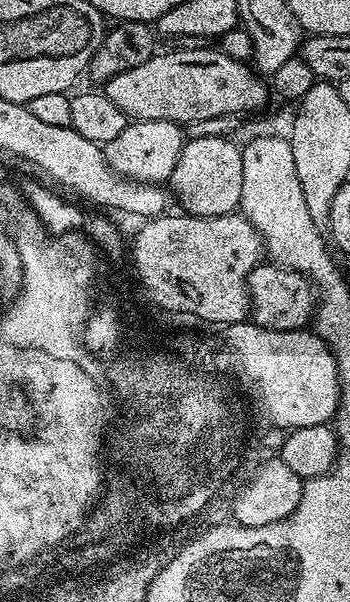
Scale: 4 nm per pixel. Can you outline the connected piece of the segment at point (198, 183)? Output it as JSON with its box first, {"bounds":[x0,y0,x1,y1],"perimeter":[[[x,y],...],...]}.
{"bounds":[169,137,243,216],"perimeter":[[[205,137],[187,140],[181,150],[181,158],[177,158],[177,166],[173,166],[173,174],[169,181],[170,191],[174,199],[188,216],[229,216],[239,208],[241,198],[241,170],[243,169],[243,153],[235,140],[225,137]]]}

